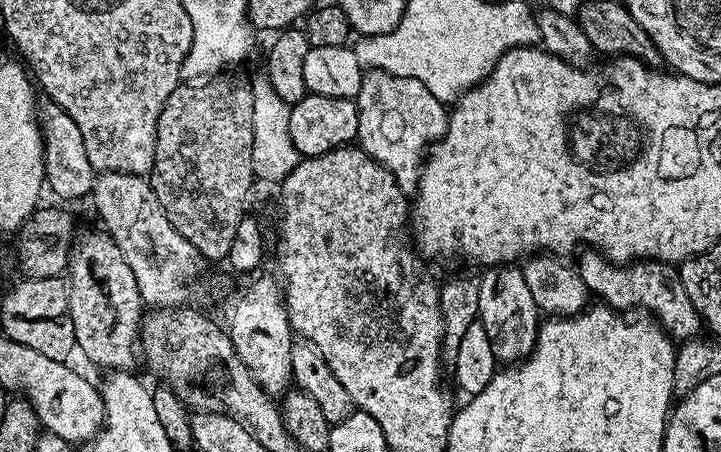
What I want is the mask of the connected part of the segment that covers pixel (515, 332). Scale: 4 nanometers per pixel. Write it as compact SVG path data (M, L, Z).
M492 266L485 276L479 277L478 322L490 338L497 361L504 366L512 366L530 356L540 333L542 313L526 286L523 271L516 266Z

